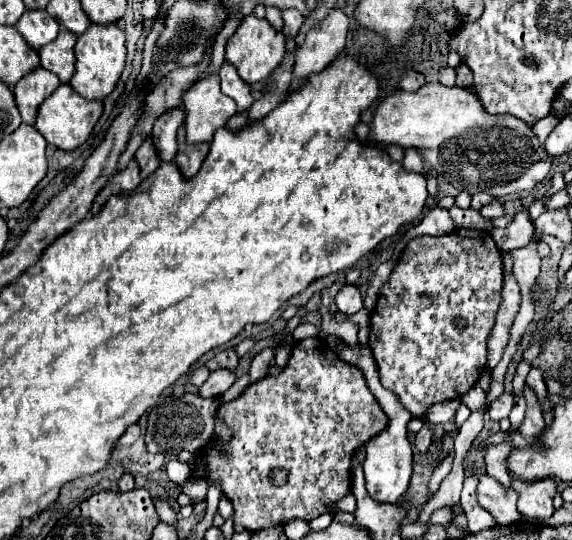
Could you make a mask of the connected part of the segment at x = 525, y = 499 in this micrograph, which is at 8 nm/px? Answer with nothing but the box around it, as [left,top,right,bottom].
[512,478,556,520]

